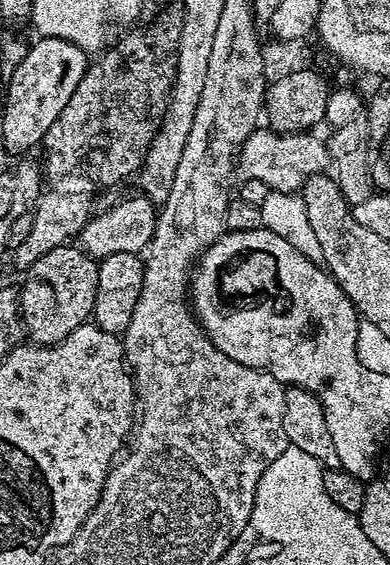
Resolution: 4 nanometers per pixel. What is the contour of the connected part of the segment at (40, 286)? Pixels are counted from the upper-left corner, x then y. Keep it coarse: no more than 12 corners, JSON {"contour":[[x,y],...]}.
{"contour":[[63,244],[19,288],[30,343],[92,319],[99,260]]}

